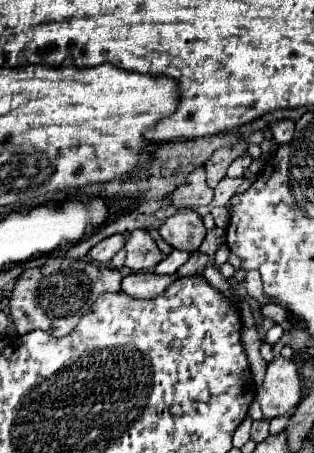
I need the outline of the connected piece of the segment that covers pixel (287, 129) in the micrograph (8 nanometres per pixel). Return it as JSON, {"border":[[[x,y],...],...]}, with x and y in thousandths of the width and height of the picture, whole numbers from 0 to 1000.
{"border":[[[898,263],[898,267],[879,267],[866,272],[866,298],[873,298],[873,311],[904,320],[904,316],[924,316],[930,298],[936,298],[936,267],[924,263]]]}

